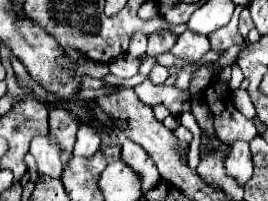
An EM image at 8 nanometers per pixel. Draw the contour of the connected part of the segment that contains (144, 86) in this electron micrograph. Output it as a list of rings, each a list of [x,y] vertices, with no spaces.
[[[142,81],[134,87],[140,101],[144,101],[150,107],[164,105],[172,115],[178,115],[182,111],[190,111],[190,95],[186,91],[180,91],[172,85],[152,85],[152,81]]]

